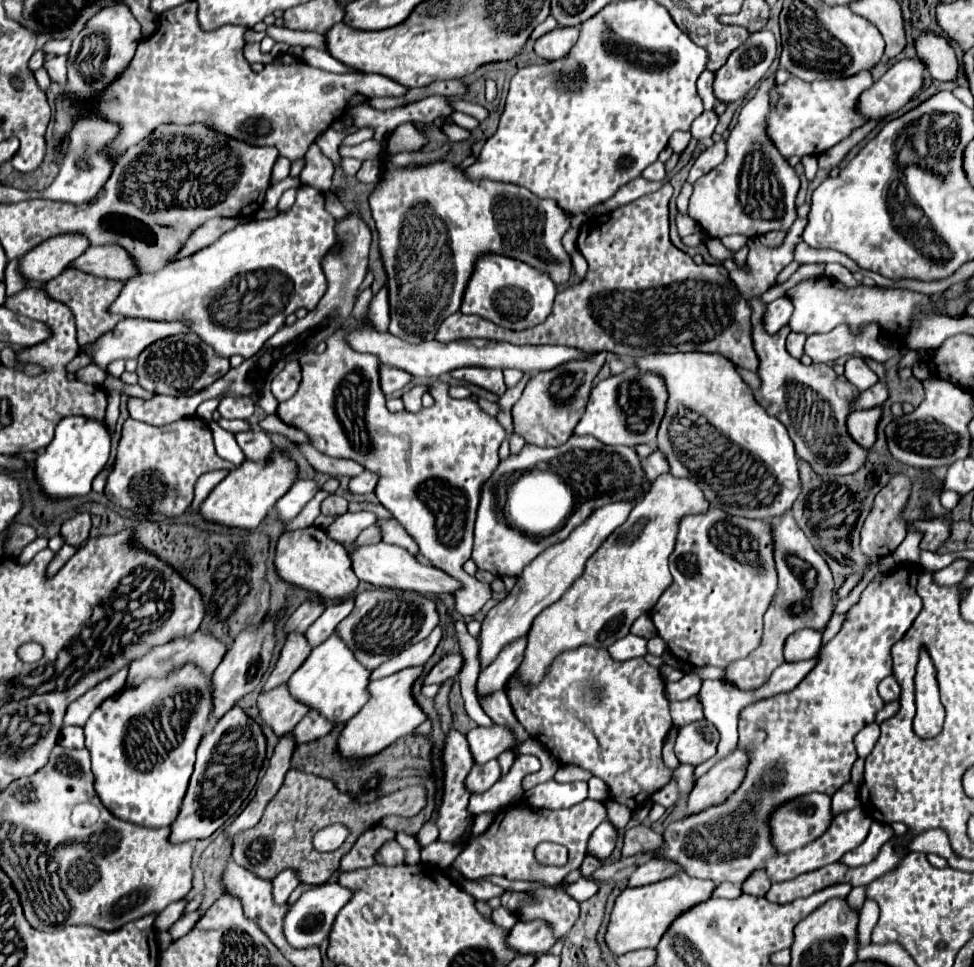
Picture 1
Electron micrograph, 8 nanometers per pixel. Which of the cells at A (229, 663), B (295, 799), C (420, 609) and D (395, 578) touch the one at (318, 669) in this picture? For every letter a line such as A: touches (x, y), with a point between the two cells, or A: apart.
A: apart
B: apart
C: touches (352, 652)
D: apart

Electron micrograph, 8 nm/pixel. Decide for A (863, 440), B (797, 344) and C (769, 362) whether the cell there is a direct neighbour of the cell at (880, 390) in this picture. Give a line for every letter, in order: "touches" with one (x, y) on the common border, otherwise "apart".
A: touches (865, 409)
B: apart
C: touches (852, 401)

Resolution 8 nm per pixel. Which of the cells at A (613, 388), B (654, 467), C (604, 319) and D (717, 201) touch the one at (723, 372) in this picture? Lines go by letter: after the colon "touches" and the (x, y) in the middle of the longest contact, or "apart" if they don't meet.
A: touches (665, 391)
B: touches (663, 457)
C: touches (687, 351)
D: apart

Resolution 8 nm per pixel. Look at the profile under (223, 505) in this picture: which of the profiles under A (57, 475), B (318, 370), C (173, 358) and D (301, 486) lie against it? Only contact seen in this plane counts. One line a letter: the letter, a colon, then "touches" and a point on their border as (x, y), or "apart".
A: apart
B: apart
C: apart
D: touches (284, 493)

